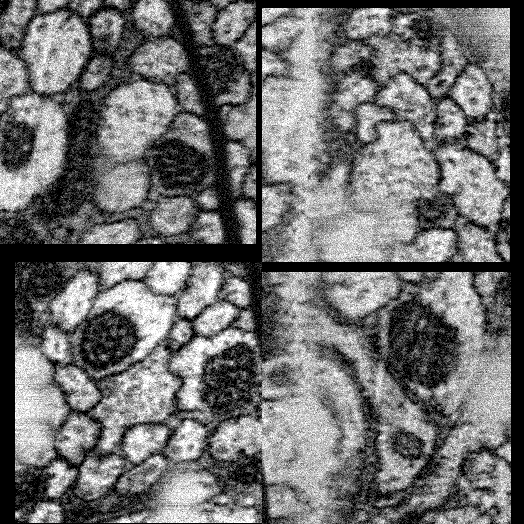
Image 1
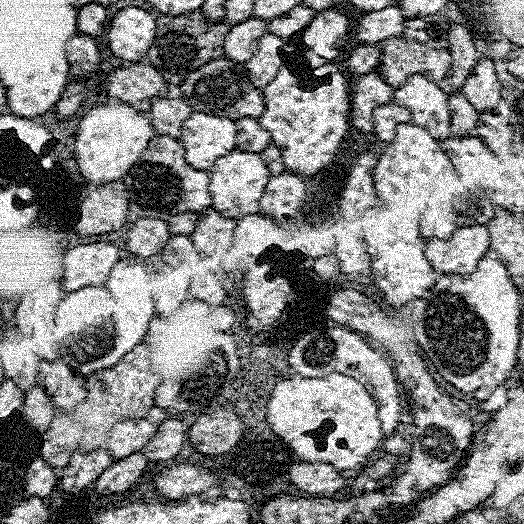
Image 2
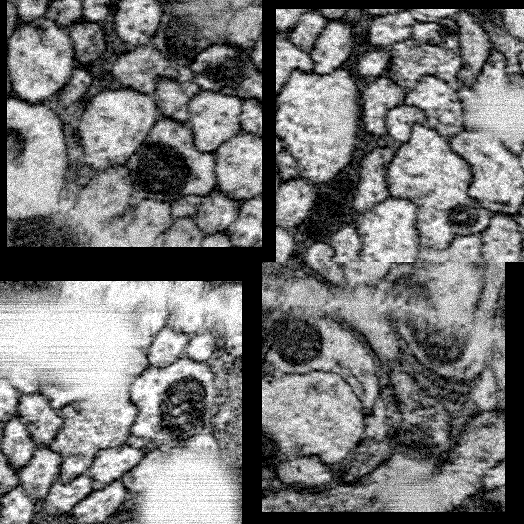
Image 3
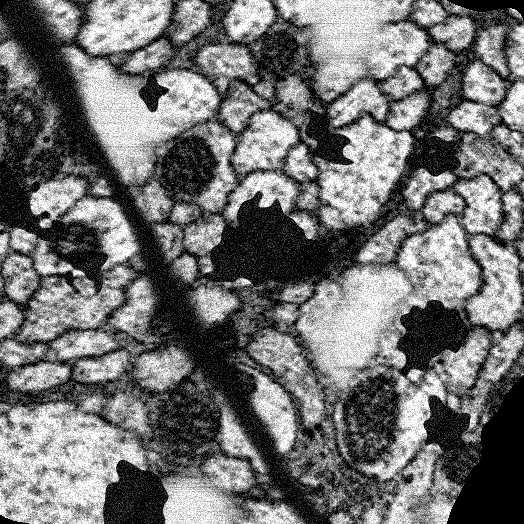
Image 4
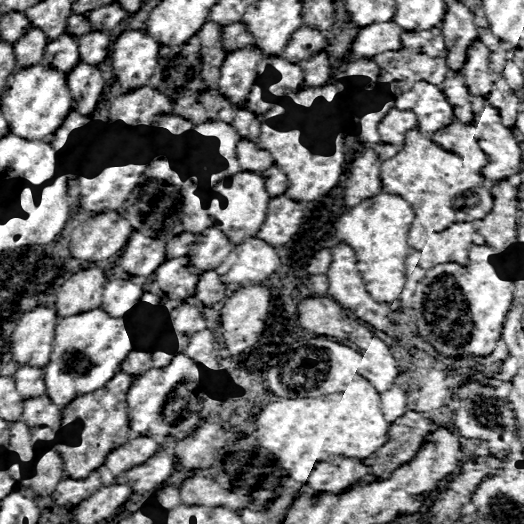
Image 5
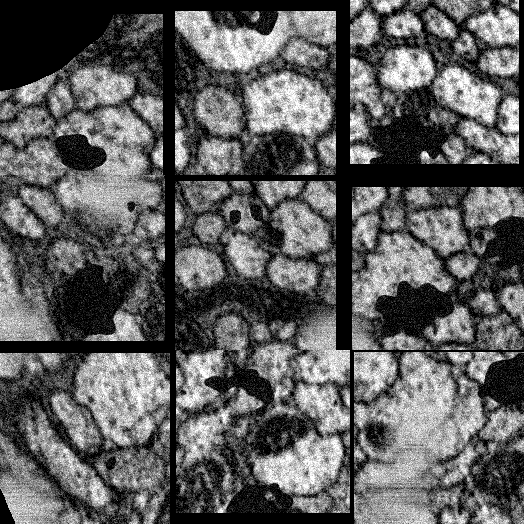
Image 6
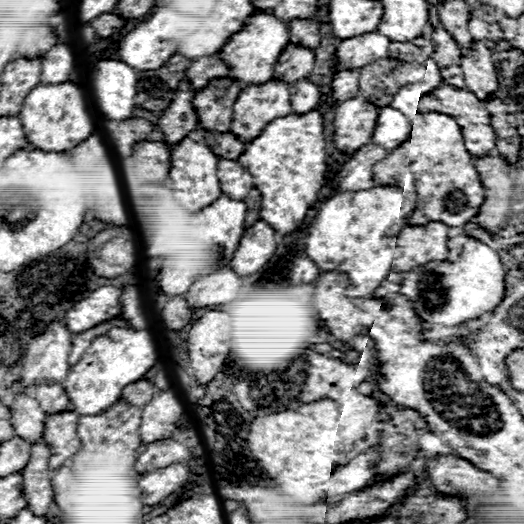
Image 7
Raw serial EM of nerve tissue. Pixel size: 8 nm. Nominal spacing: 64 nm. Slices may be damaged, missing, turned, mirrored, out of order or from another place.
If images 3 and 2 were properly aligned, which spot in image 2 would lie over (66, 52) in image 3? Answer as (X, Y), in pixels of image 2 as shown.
(60, 74)

